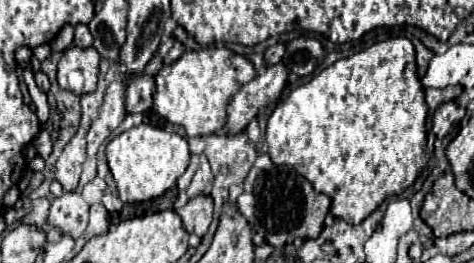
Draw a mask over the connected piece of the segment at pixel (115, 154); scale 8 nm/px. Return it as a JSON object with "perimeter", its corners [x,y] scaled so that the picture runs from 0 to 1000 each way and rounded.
{"perimeter":[[[295,468],[274,498],[241,521],[224,559],[224,597],[249,711],[249,749],[262,772],[291,772],[338,749],[371,696],[371,681],[401,620],[397,536],[384,513],[308,468]]]}

